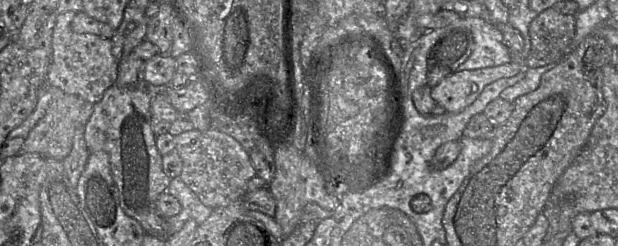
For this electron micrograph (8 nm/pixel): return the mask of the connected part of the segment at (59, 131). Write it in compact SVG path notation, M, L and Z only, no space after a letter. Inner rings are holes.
M48 83L46 87L51 95L51 100L45 115L36 123L24 139L24 144L19 153L38 153L44 158L63 161L71 152L76 130L85 128L93 112L94 104L79 96L64 93L59 88Z

